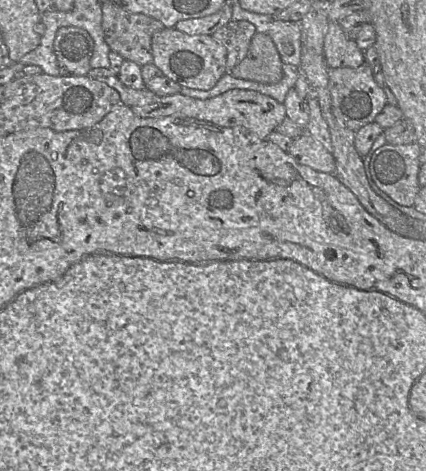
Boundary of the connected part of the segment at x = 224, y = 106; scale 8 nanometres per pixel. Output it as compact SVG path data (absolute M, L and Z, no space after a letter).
M232 89L209 99L195 99L180 93L159 97L146 105L131 107L133 112L143 118L159 118L167 116L184 116L220 127L241 128L256 140L268 139L285 119L285 106L270 96L253 90Z

